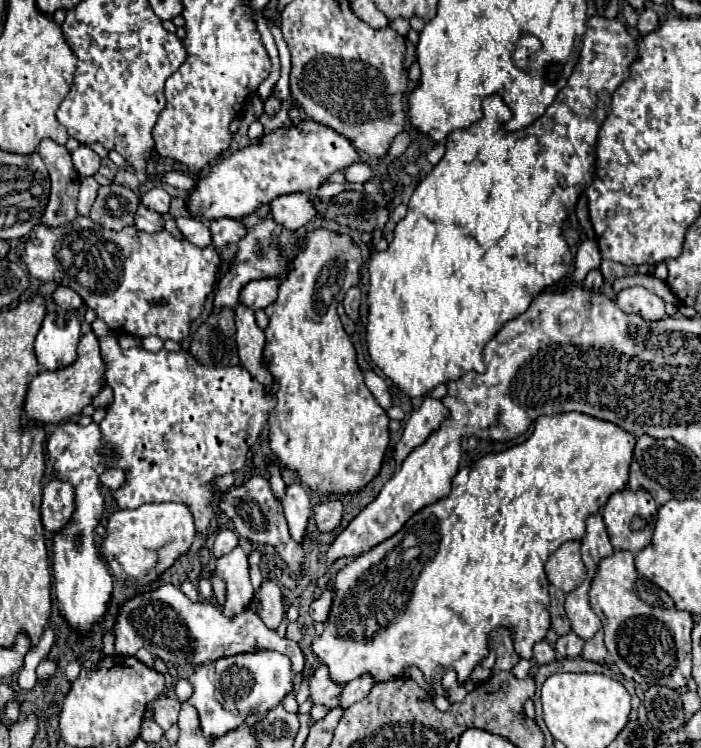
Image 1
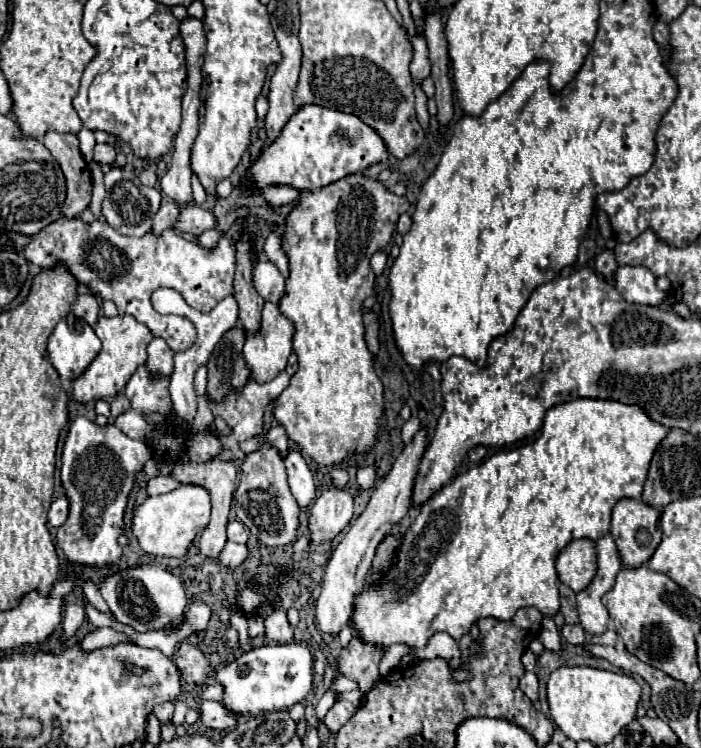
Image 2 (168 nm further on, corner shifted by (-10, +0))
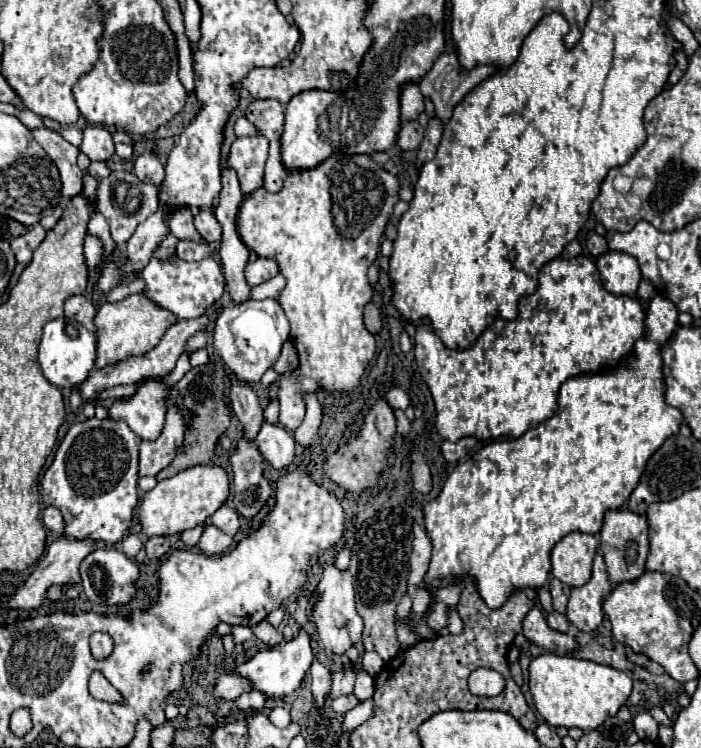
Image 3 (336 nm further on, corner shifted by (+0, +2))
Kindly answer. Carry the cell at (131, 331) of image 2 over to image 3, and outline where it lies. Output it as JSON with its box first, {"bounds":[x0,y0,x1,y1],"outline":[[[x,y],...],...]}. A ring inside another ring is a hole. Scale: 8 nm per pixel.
{"bounds":[96,293,178,367],"outline":[[[134,293],[128,295],[122,301],[116,303],[104,303],[98,313],[96,313],[96,335],[98,335],[98,359],[96,359],[96,367],[106,367],[110,363],[128,359],[132,355],[144,355],[146,351],[150,351],[166,333],[166,329],[170,325],[174,325],[178,319],[174,319],[174,315],[170,315],[170,311],[162,309],[162,307],[154,307],[154,303],[150,303],[150,299],[146,299],[146,295],[142,293]]]}

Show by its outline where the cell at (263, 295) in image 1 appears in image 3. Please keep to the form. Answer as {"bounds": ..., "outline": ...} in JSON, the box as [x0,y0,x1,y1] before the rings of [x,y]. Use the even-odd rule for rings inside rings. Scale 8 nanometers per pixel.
{"bounds":[246,257,280,285],"outline":[[[256,257],[246,265],[246,281],[248,281],[248,285],[260,285],[260,283],[268,281],[270,277],[274,277],[278,271],[280,269],[272,259]]]}

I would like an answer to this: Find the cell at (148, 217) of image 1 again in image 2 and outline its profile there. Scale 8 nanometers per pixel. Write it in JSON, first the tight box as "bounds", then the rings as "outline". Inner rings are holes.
{"bounds":[174,205,214,235],"outline":[[[188,205],[188,209],[180,209],[180,215],[174,223],[176,231],[180,231],[180,233],[190,231],[194,235],[200,235],[212,227],[214,227],[214,215],[198,205]]]}

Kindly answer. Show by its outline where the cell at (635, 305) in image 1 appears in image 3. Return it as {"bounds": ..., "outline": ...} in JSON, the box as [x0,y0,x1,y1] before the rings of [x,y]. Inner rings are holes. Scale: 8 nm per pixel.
{"bounds":[596,251,642,295],"outline":[[[606,251],[596,259],[596,267],[604,287],[614,295],[634,295],[642,279],[638,261],[620,251]]]}

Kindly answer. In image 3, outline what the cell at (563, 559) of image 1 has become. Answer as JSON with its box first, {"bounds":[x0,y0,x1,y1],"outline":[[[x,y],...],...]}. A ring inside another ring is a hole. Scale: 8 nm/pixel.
{"bounds":[552,533,598,587],"outline":[[[568,533],[552,551],[552,575],[570,587],[584,585],[592,575],[598,539],[586,533]]]}

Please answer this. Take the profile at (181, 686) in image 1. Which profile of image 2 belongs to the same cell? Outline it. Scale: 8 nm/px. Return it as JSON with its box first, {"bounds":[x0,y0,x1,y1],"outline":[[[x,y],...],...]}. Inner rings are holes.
{"bounds":[200,683,222,701],"outline":[[[206,683],[206,685],[202,685],[202,689],[200,689],[200,699],[214,699],[214,701],[218,701],[222,697],[222,687],[220,685],[216,685],[216,683]]]}

